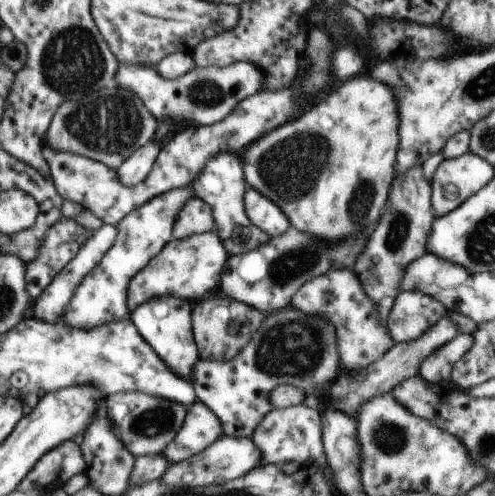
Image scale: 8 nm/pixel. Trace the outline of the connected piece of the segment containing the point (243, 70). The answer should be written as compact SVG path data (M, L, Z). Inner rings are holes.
M238 61L225 67L196 65L190 72L174 80L162 78L155 66L123 64L115 81L117 85L135 92L158 122L173 121L183 127L220 122L236 108L236 104L241 100L263 90L263 73L258 66L246 61Z

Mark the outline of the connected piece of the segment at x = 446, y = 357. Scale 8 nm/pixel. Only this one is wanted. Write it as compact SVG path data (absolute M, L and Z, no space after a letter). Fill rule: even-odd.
M458 333L452 340L429 354L419 366L419 375L435 385L451 375L453 364L473 345L473 336Z

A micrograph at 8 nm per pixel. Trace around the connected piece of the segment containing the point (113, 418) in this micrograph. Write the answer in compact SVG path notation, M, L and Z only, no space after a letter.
M140 391L111 394L106 405L107 418L114 434L136 459L146 455L164 454L166 446L174 440L187 415L187 408L183 404Z

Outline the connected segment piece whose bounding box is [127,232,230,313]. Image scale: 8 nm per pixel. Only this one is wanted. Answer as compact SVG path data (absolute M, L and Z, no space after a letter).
M216 232L193 235L188 239L172 239L140 272L130 280L127 290L129 312L152 299L174 297L192 303L196 298L220 286L220 274L225 270L230 254Z

